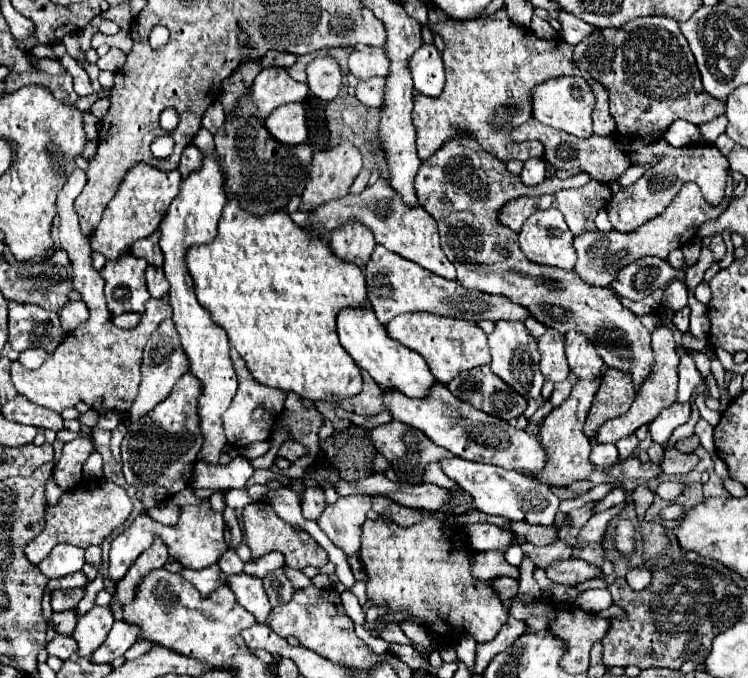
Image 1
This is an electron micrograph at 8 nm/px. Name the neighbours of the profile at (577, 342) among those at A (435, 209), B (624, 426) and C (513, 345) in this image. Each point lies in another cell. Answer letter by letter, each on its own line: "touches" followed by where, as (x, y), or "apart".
A: touches (592, 343)
B: apart
C: apart

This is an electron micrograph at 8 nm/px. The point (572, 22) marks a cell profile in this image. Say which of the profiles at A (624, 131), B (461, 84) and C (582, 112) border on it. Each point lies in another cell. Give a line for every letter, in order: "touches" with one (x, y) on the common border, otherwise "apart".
A: touches (587, 37)
B: touches (564, 40)
C: apart

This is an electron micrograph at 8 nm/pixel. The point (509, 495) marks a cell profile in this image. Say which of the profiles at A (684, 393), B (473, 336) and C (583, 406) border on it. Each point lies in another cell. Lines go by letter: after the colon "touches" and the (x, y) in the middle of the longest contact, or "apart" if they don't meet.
A: apart
B: apart
C: touches (539, 481)

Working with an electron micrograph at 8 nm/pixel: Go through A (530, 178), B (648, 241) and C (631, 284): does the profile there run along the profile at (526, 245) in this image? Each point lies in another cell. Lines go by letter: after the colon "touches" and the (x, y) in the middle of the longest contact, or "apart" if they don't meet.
A: apart
B: touches (575, 252)
C: apart

